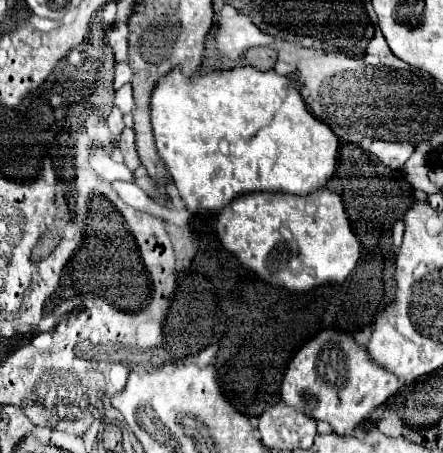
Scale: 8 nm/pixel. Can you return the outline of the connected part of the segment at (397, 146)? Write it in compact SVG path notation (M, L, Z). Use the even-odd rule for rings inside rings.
M375 140L371 143L369 151L377 155L391 169L401 169L405 161L415 153L415 143L391 143L391 141Z

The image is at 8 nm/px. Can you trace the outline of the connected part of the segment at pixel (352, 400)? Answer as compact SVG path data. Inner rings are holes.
M323 329L313 339L309 339L289 361L287 371L281 381L281 397L287 405L299 407L305 411L305 415L313 417L315 421L327 421L331 423L333 431L343 435L349 429L355 427L355 423L361 423L377 405L385 403L395 391L399 389L399 377L387 371L385 367L377 365L371 357L367 347L357 345L355 339L349 333L343 333L339 329Z

